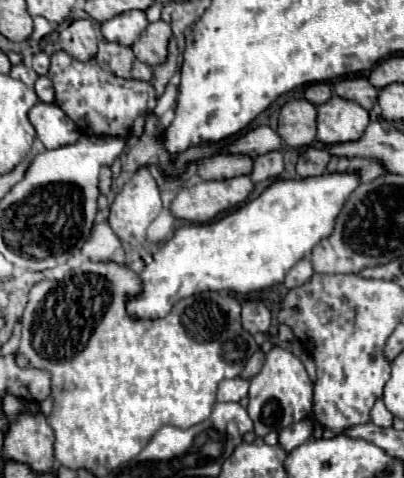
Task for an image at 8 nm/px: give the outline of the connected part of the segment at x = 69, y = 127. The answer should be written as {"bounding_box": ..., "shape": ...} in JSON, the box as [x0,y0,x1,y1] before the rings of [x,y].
{"bounding_box":[29,102,79,150],"shape":[[[37,102],[29,110],[29,120],[37,132],[37,138],[43,142],[47,150],[79,140],[79,132],[75,130],[73,120],[69,120],[65,112],[53,102]]]}

